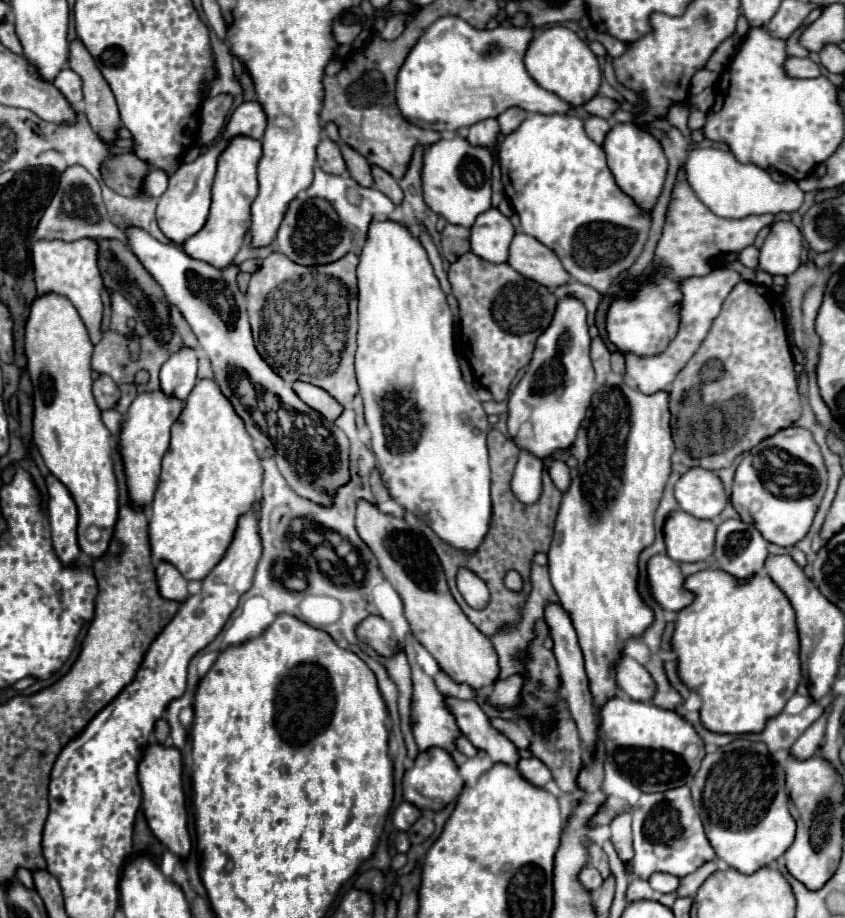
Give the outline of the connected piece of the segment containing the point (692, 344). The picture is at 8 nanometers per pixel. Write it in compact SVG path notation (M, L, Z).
M714 269L710 275L706 277L690 277L682 283L682 293L684 293L684 301L682 301L682 309L680 309L680 331L676 335L676 339L668 345L668 349L660 355L652 355L652 357L636 357L632 353L626 353L626 371L628 377L634 381L634 385L638 387L638 391L642 391L644 395L652 395L658 391L664 391L674 377L680 373L680 369L688 363L688 359L696 353L696 349L700 347L702 339L706 337L712 321L718 317L722 301L726 299L726 295L732 291L732 287L740 281L740 275L736 271L726 271L726 269Z

